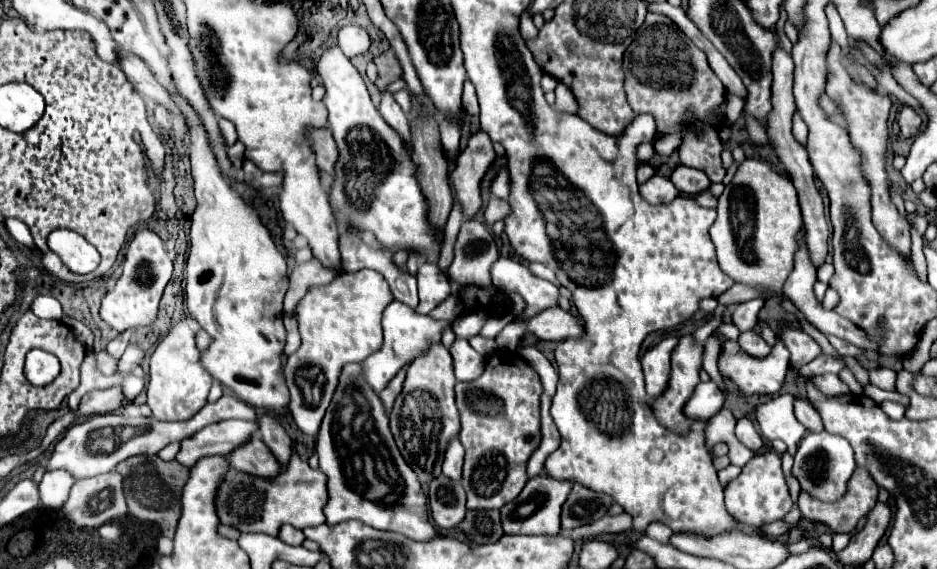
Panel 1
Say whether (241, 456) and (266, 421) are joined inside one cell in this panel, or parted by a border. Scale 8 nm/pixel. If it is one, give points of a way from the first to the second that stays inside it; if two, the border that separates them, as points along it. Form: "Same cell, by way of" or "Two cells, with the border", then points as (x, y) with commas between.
Two cells, with the border (259, 434), (262, 441), (271, 450), (276, 461), (282, 467)

